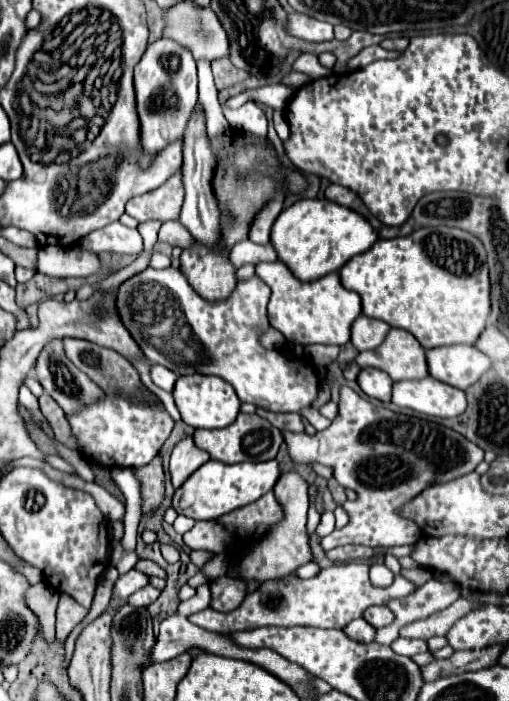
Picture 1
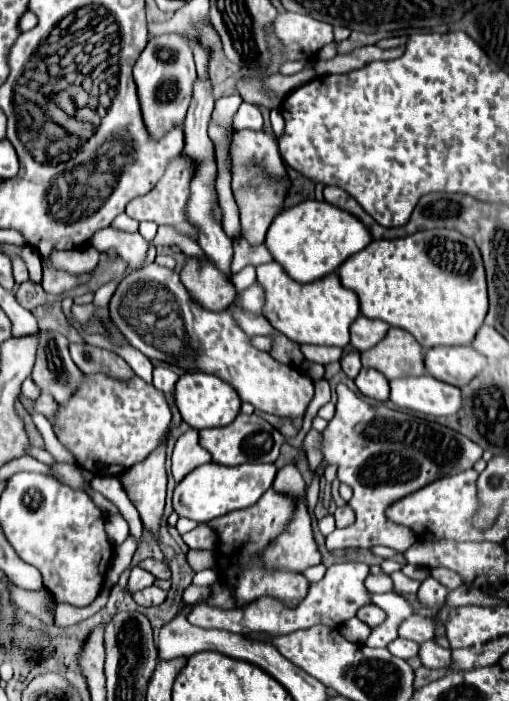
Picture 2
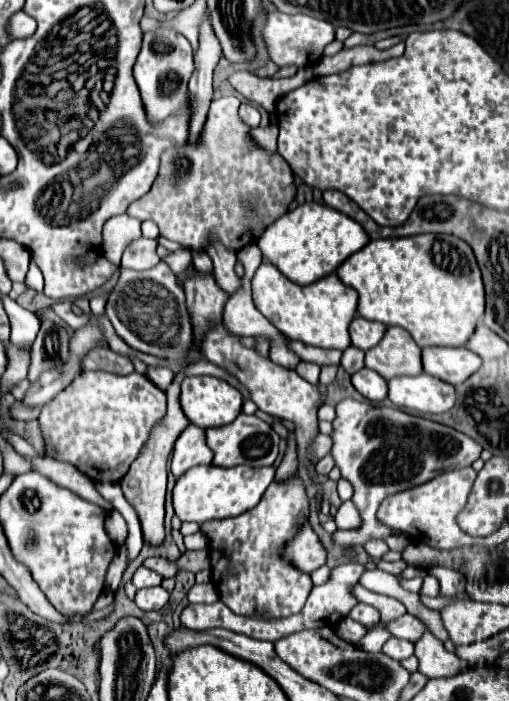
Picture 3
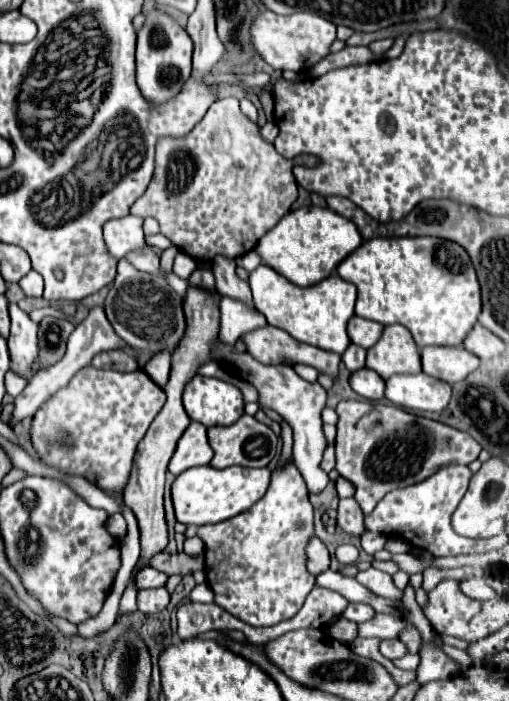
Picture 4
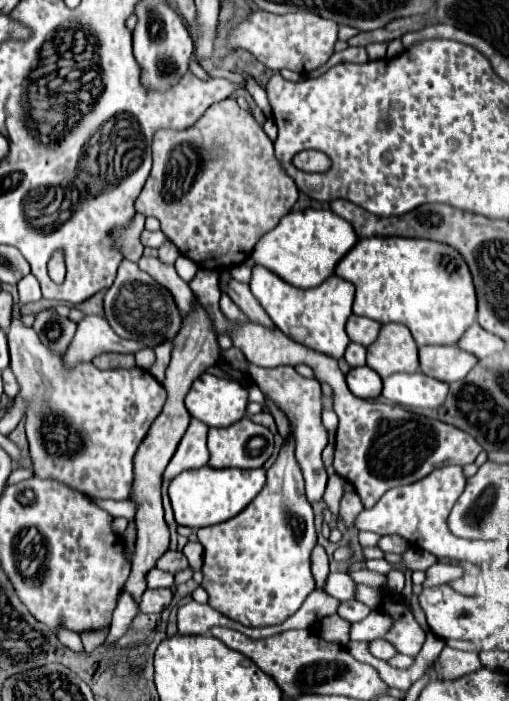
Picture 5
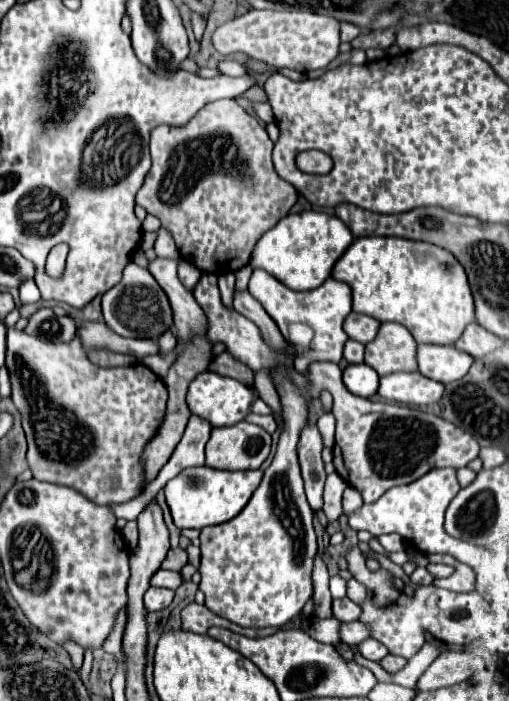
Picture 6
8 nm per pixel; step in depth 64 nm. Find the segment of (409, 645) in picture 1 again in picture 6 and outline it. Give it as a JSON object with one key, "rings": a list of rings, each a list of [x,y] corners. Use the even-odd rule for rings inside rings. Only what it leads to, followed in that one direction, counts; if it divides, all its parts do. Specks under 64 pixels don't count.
{"rings":[[[374,638],[362,640],[362,642],[358,644],[358,652],[360,652],[360,656],[364,656],[364,658],[368,658],[368,660],[374,660],[374,662],[382,660],[382,658],[388,654],[388,650],[386,650],[380,642],[376,642]]]}

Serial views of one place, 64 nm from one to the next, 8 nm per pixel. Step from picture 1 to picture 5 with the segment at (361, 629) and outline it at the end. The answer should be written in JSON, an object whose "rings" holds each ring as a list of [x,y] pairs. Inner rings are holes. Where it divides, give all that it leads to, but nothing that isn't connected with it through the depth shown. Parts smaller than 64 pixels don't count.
{"rings":[[[338,614],[336,616],[326,616],[324,620],[320,620],[316,634],[320,634],[322,640],[328,642],[336,642],[340,646],[346,646],[350,642],[348,638],[348,630],[350,630],[350,622],[342,620]]]}

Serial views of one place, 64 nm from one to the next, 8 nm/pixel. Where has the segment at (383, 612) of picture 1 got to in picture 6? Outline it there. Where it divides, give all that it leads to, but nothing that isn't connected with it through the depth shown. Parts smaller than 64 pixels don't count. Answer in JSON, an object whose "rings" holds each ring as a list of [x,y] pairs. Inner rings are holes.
{"rings":[[[336,598],[332,602],[332,612],[334,612],[336,620],[340,620],[340,622],[352,622],[352,620],[358,620],[358,616],[360,616],[362,610],[350,598],[340,598],[340,600]]]}

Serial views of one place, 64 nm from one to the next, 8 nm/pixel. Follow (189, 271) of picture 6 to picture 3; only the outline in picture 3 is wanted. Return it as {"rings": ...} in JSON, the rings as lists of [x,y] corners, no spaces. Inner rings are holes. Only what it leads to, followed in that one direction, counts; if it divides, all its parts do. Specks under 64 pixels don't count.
{"rings":[[[178,248],[176,252],[166,256],[166,262],[174,270],[176,276],[182,276],[192,268],[192,254],[188,250],[184,250],[184,248]]]}

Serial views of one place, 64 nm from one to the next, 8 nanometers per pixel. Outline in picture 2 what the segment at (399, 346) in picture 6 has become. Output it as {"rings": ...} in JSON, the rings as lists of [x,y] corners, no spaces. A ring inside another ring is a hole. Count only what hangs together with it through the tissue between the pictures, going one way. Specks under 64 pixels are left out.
{"rings":[[[390,328],[384,340],[362,352],[362,366],[382,372],[388,380],[424,374],[424,348],[400,328]]]}

